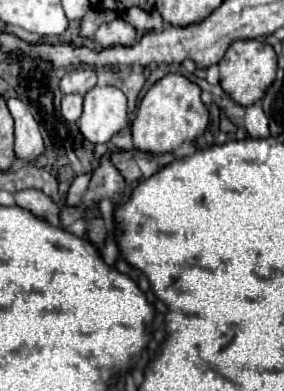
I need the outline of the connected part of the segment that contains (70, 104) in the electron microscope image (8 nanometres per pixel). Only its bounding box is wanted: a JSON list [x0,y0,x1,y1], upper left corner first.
[62,94,82,122]

